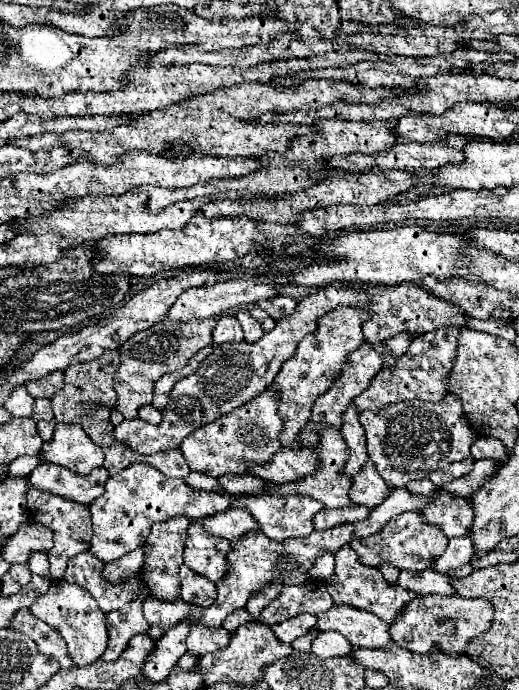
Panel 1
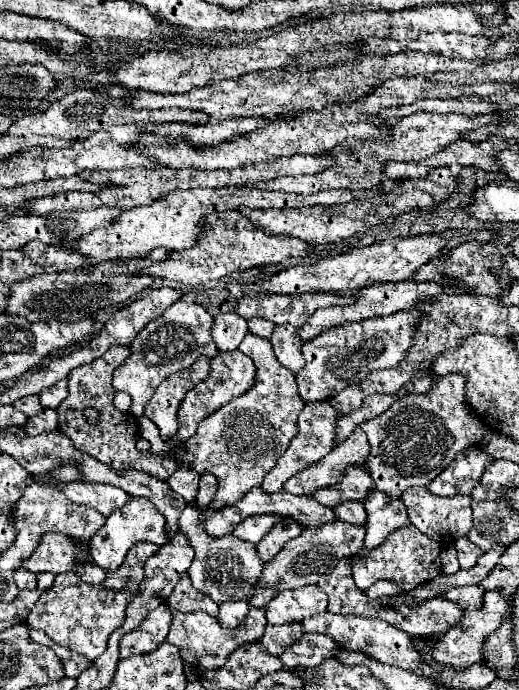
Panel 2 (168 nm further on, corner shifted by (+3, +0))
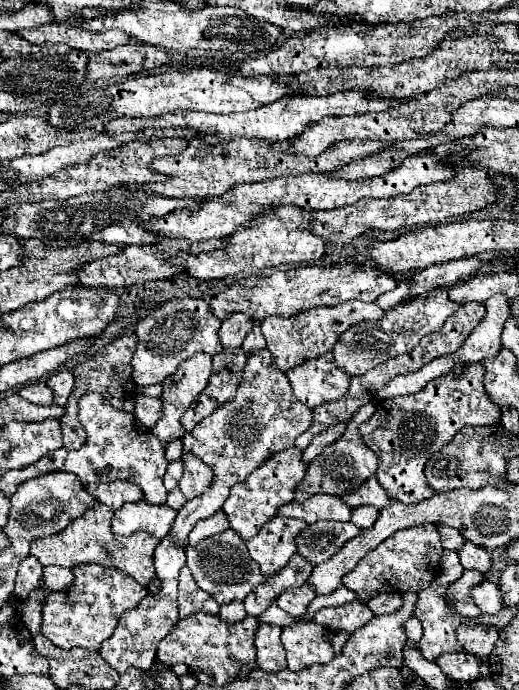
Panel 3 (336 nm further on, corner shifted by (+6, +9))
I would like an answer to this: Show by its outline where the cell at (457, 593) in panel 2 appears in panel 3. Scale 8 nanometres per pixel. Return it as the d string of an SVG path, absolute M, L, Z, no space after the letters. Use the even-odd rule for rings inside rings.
M484 579L482 583L478 583L478 587L472 587L470 591L472 591L474 603L480 607L482 613L496 615L502 609L502 595L490 579Z

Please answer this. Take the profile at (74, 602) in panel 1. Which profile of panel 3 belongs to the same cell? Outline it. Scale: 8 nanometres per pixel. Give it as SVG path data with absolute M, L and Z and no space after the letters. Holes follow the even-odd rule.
M82 563L72 569L72 575L72 585L46 597L42 607L42 635L46 635L62 649L82 647L88 651L100 651L102 641L114 633L122 613L138 607L148 591L142 589L136 579L122 575L122 571L114 571L102 565Z

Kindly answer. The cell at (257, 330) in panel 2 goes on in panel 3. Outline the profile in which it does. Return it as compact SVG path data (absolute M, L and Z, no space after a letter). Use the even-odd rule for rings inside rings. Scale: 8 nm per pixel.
M254 321L252 331L246 335L246 339L244 339L244 343L242 343L242 349L244 349L246 355L250 355L250 353L260 351L260 349L264 349L264 347L266 347L266 341L264 341L264 335L262 335L262 331L260 331L260 321Z

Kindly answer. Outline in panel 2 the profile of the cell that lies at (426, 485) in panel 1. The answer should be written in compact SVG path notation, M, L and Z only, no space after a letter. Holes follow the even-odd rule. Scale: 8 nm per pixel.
M409 488L403 492L403 504L407 506L409 520L415 528L419 528L429 538L441 544L453 544L455 540L463 538L471 528L471 498L469 496L435 496L427 488Z

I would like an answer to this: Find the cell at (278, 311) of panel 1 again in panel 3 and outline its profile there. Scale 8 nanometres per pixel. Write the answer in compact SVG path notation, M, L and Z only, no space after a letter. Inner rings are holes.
M366 263L362 267L342 265L342 267L300 267L300 269L288 269L278 271L274 269L270 275L250 275L246 279L240 279L238 283L230 285L226 291L218 293L210 301L210 309L218 319L224 319L232 311L240 311L248 315L250 319L266 319L268 315L280 315L280 317L292 317L306 309L318 307L318 305L340 305L348 299L358 301L374 301L378 295L390 291L396 287L396 281L390 273L384 273L376 269L372 263Z

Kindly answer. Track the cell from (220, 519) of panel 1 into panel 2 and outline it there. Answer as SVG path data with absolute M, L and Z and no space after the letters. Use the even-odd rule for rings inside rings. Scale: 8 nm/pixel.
M261 514L261 516L249 516L245 518L235 530L233 534L241 540L247 540L247 542L253 542L257 544L275 524L279 524L283 520L283 516L279 514Z

